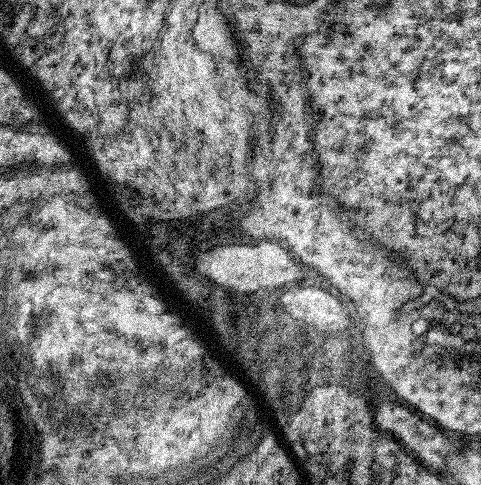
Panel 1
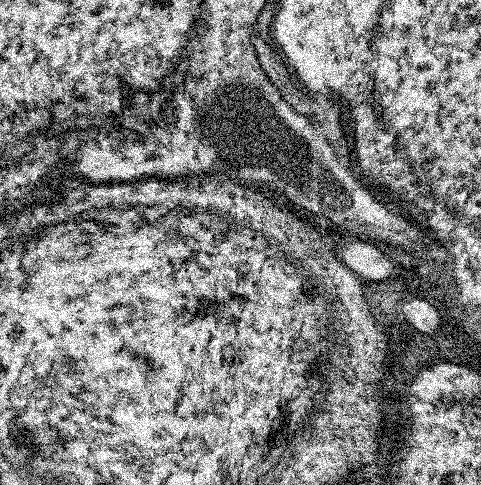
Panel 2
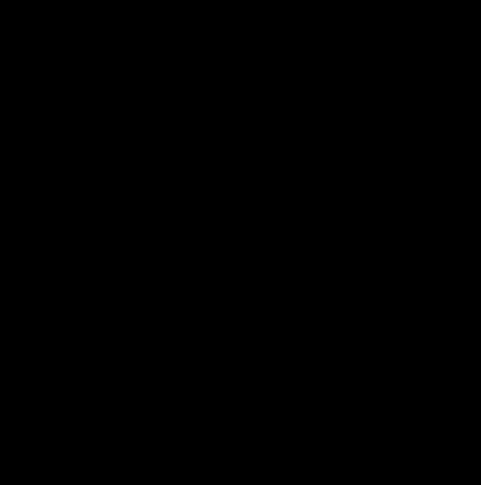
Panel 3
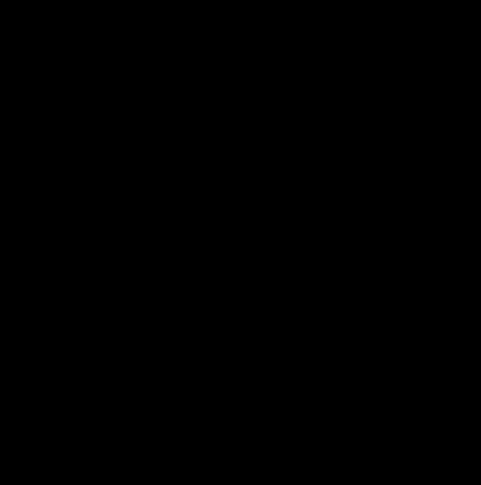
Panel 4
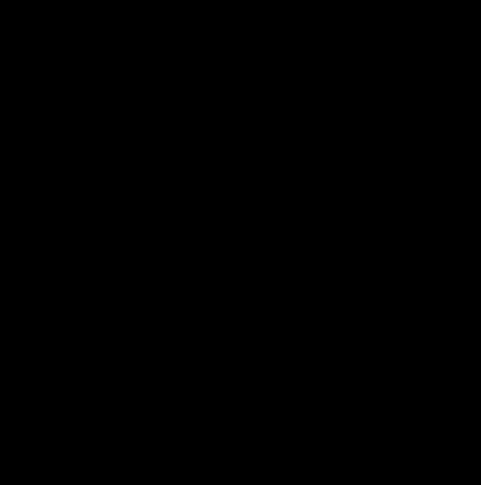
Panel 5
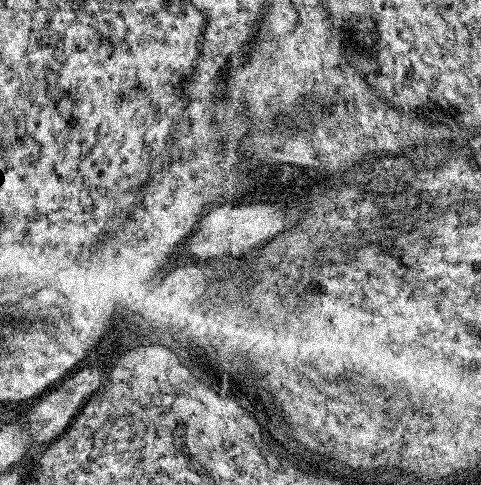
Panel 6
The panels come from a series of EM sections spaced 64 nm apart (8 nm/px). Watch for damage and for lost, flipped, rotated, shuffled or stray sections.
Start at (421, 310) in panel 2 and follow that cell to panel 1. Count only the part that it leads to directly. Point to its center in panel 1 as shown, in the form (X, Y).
(307, 303)

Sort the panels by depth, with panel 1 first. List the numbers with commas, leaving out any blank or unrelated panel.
1, 6, 2

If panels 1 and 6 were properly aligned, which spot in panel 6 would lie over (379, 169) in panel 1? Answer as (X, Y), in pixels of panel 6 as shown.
(126, 147)

